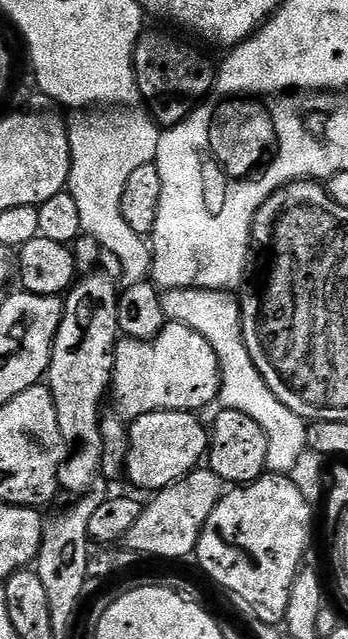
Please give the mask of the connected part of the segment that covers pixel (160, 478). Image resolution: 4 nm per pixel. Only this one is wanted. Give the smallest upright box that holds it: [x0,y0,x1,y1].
[126,410,209,494]

